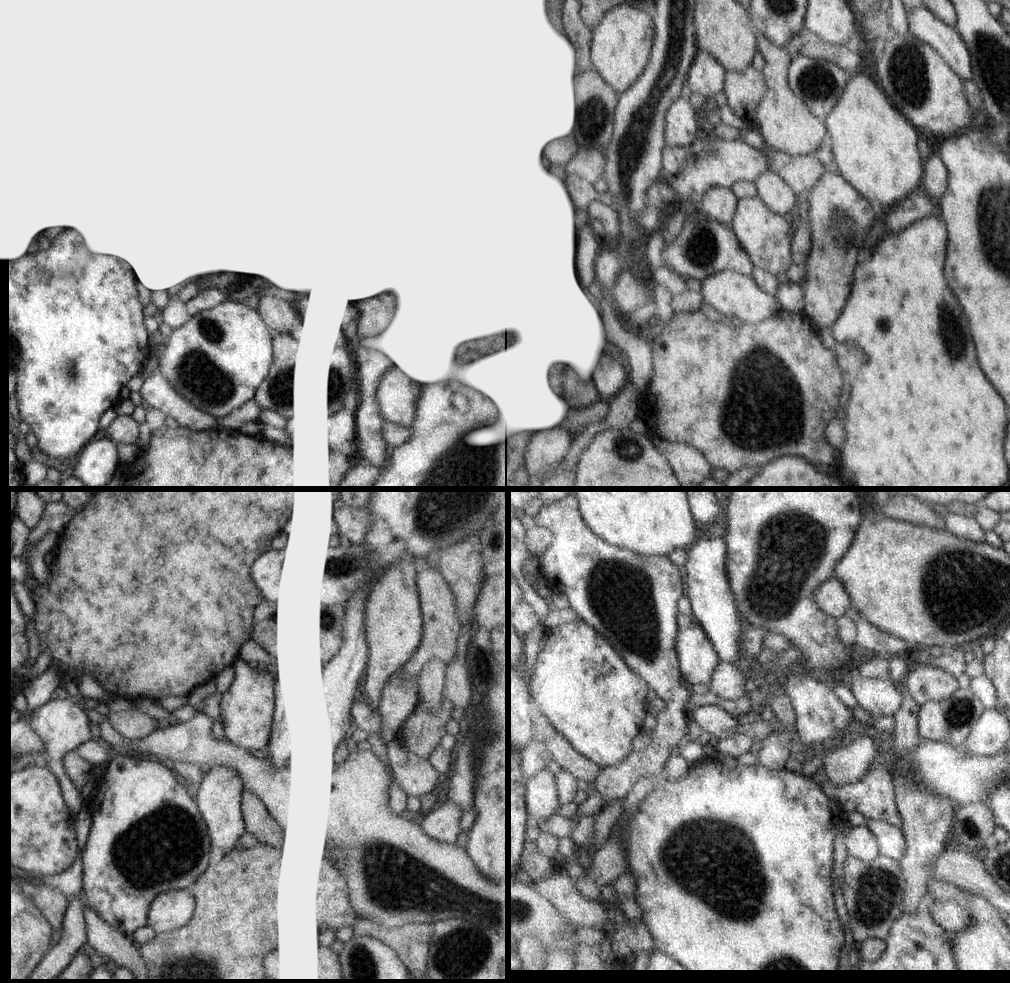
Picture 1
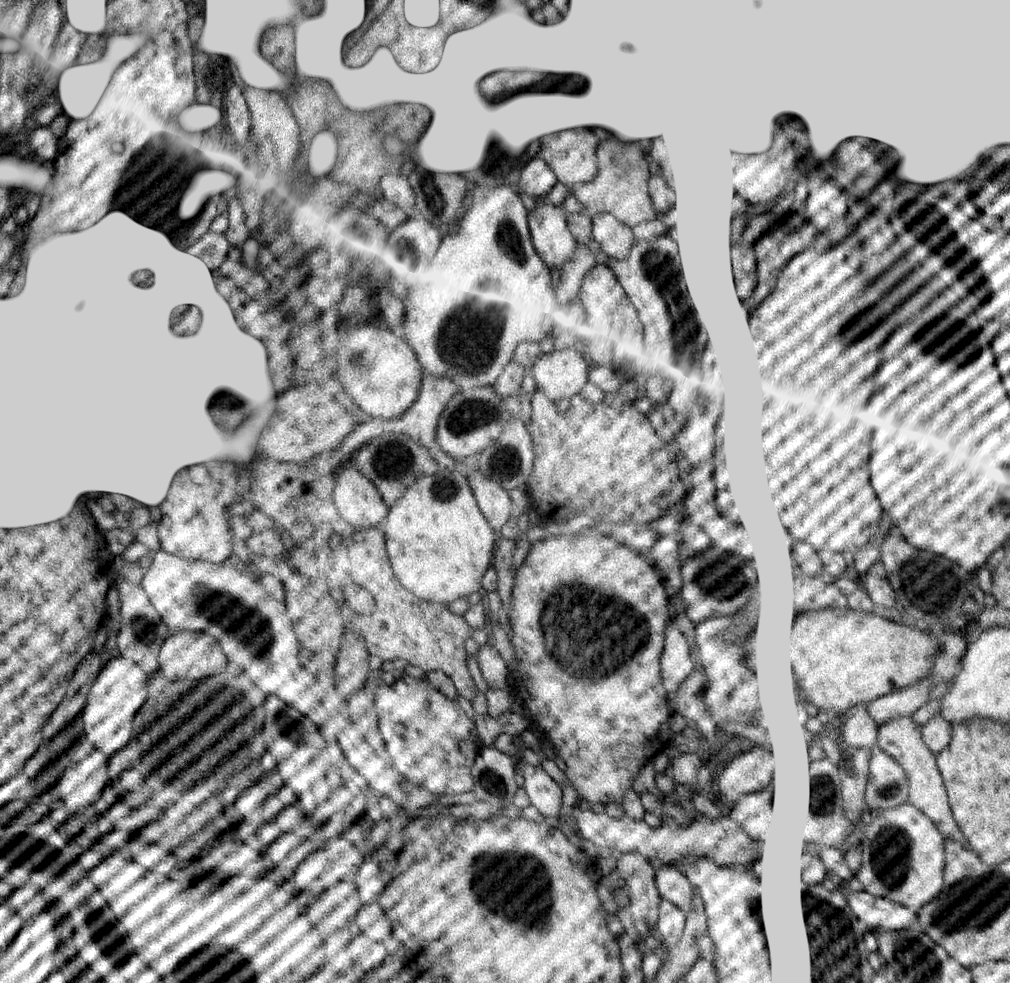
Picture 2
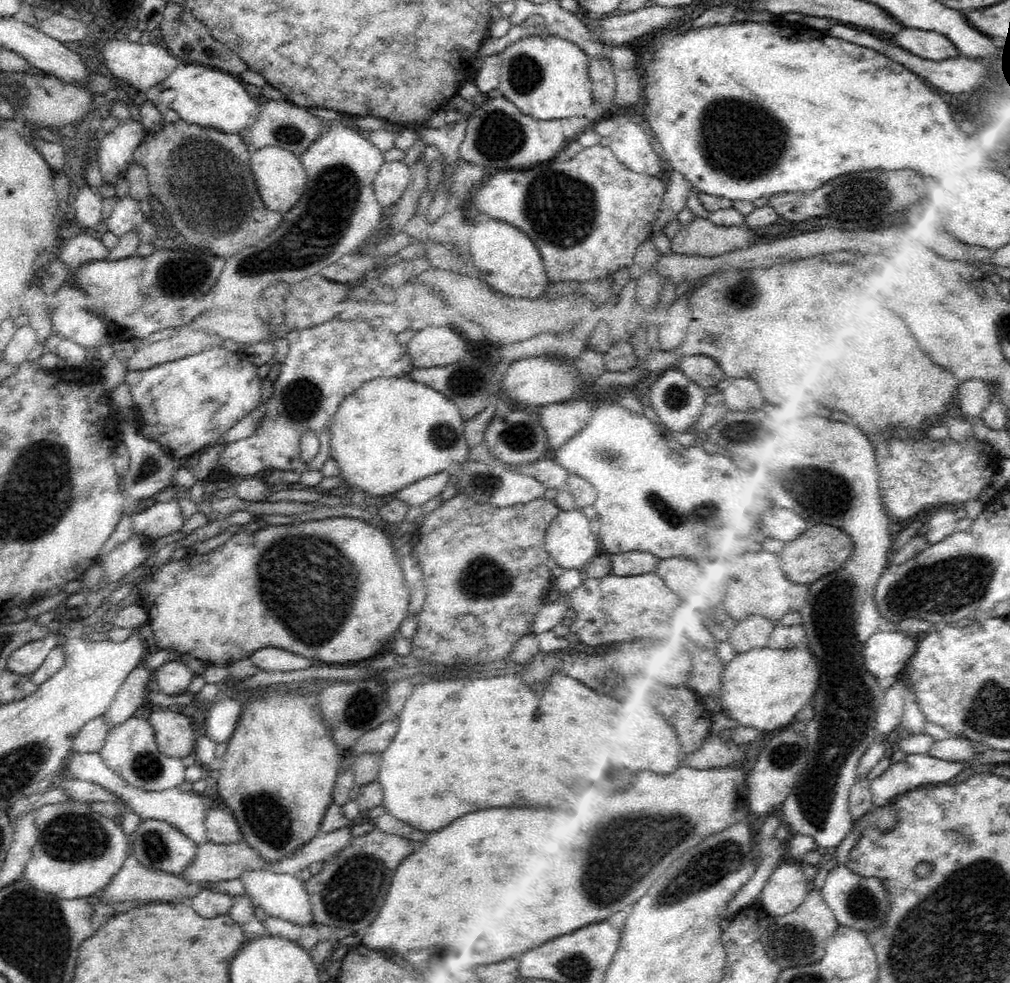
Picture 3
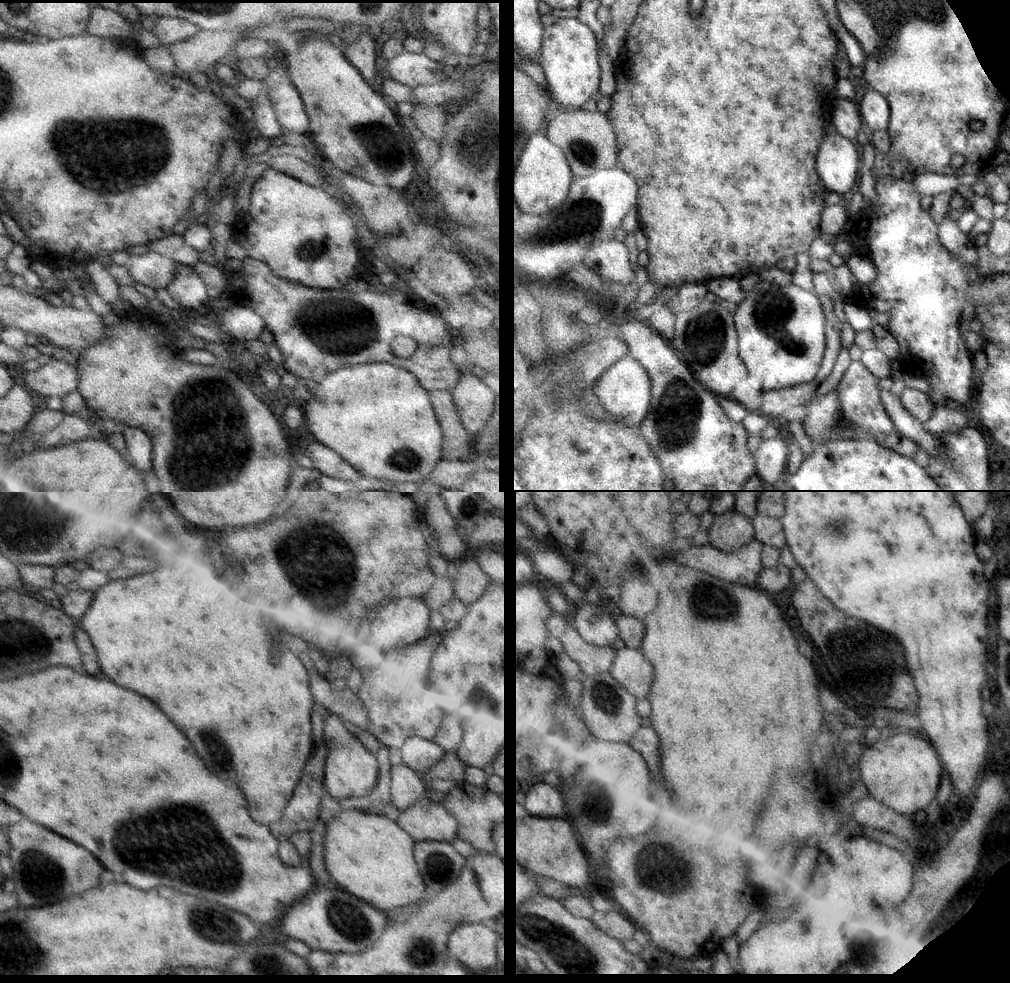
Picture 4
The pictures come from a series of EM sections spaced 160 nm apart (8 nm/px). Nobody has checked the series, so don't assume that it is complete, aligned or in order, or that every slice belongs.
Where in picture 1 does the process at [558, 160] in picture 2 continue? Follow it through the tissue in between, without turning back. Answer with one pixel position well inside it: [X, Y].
[724, 29]

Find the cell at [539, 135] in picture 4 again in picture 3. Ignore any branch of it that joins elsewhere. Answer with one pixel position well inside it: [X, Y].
[280, 177]

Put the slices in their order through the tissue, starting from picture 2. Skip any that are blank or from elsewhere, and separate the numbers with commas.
2, 3, 4, 1

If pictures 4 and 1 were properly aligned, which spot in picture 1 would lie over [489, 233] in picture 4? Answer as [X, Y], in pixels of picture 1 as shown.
[441, 592]

